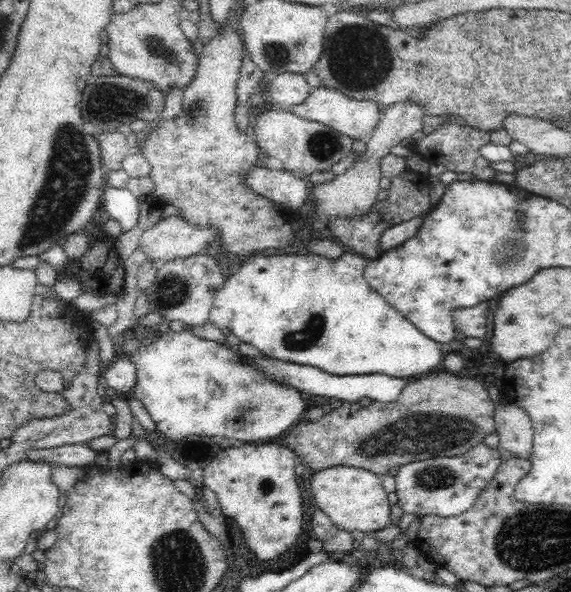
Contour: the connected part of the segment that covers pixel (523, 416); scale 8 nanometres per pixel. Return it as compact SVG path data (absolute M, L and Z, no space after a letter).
M494 398L496 432L500 436L501 450L513 457L529 459L534 439L531 417L520 406Z

